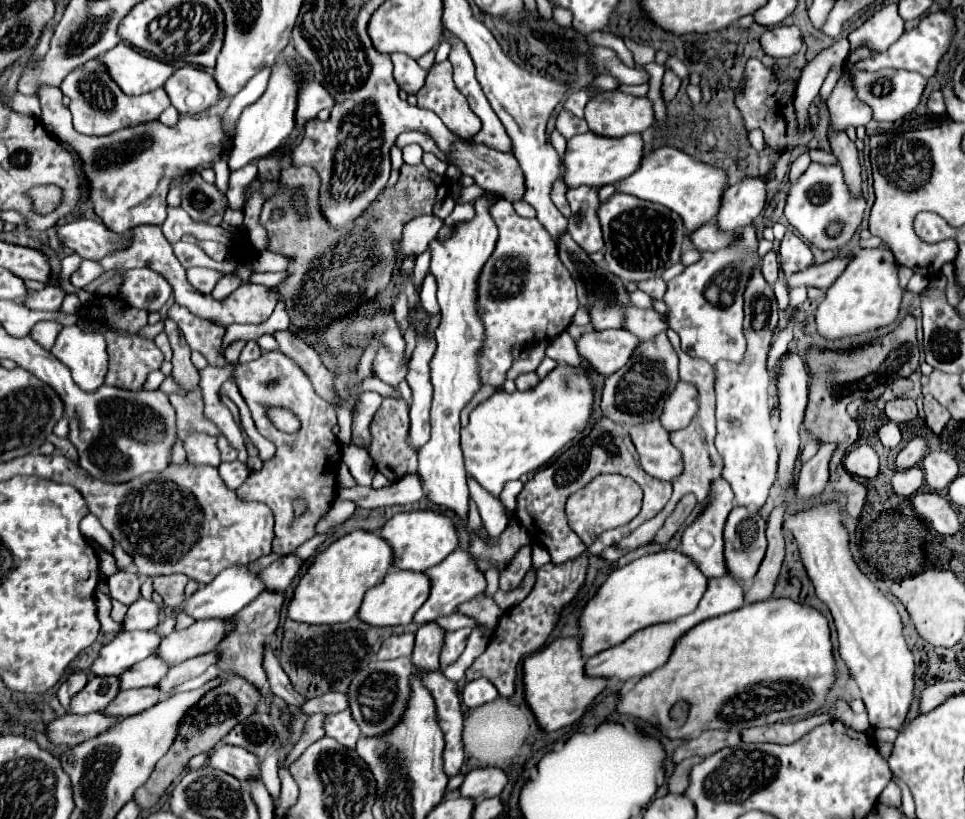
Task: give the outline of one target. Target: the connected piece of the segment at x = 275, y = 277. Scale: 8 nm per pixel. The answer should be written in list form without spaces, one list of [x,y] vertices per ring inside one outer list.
[[[286,271],[276,273],[253,273],[249,278],[249,282],[273,287],[281,283],[285,279],[286,275]]]

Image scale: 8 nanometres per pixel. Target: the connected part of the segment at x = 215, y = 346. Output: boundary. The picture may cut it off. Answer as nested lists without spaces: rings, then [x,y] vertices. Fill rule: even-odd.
[[[177,302],[167,310],[167,318],[175,320],[177,326],[181,328],[187,344],[191,350],[199,350],[211,366],[223,366],[227,364],[225,358],[219,356],[219,346],[223,338],[223,328],[219,330],[215,324],[207,324],[205,320],[199,320],[193,316],[187,308],[179,306]]]

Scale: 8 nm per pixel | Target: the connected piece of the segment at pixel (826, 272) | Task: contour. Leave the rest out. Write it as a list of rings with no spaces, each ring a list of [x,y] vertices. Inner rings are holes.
[[[853,254],[837,256],[837,258],[831,258],[825,264],[811,266],[811,268],[807,268],[803,272],[797,272],[791,278],[787,278],[787,286],[795,288],[795,286],[805,284],[805,286],[817,286],[817,288],[827,290],[833,284],[833,280],[843,274],[843,270],[851,262],[851,258],[853,258]]]

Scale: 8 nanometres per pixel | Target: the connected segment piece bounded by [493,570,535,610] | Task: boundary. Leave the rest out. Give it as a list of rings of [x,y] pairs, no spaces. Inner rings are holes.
[[[529,570],[517,590],[513,590],[513,592],[501,592],[501,590],[497,590],[497,594],[493,596],[495,604],[497,604],[501,610],[507,610],[507,608],[515,606],[517,602],[521,602],[521,600],[529,594],[529,590],[531,590],[531,586],[533,586],[533,580],[535,580],[535,572]]]

